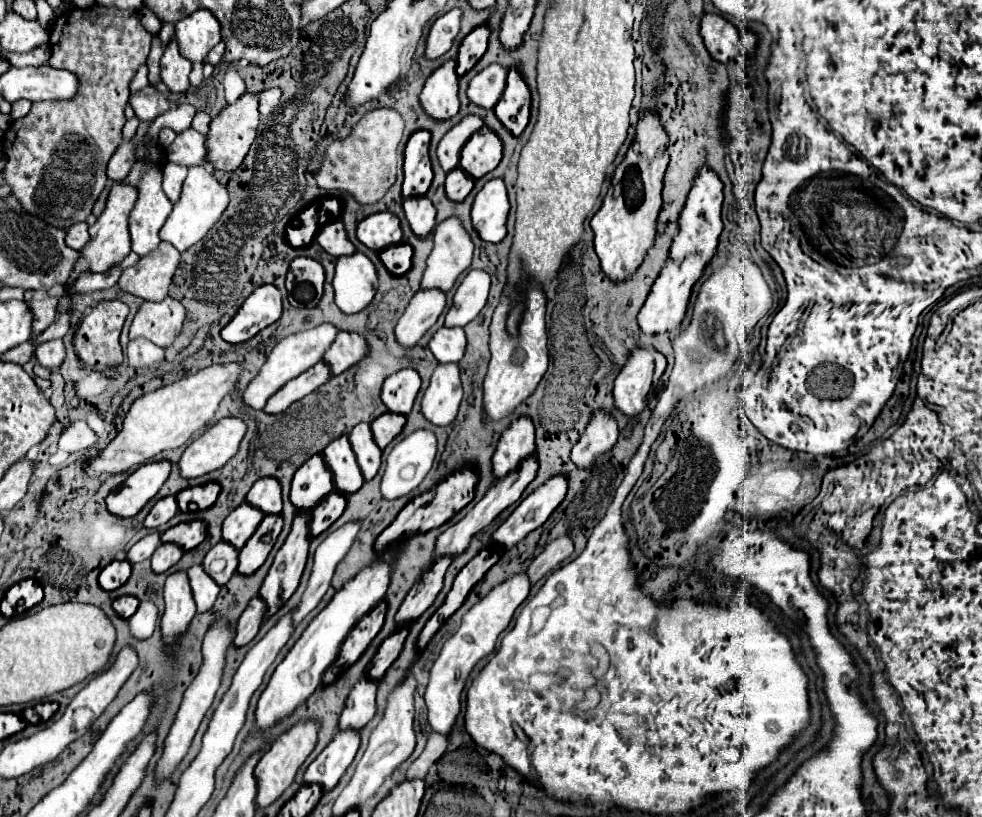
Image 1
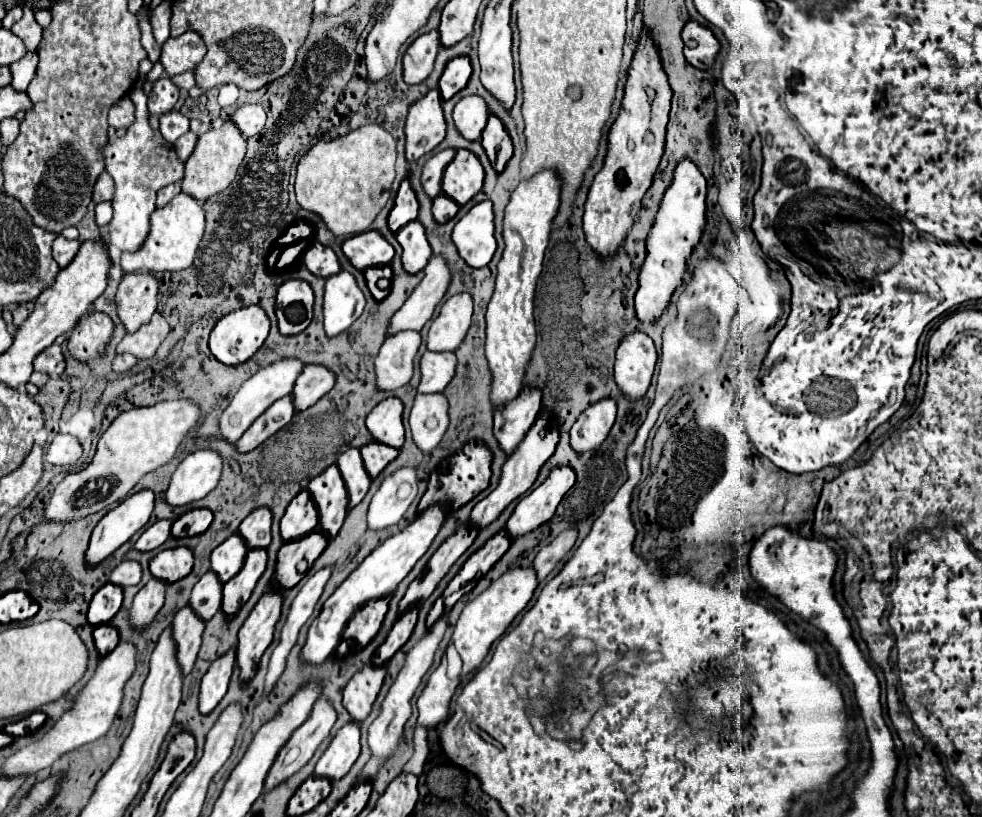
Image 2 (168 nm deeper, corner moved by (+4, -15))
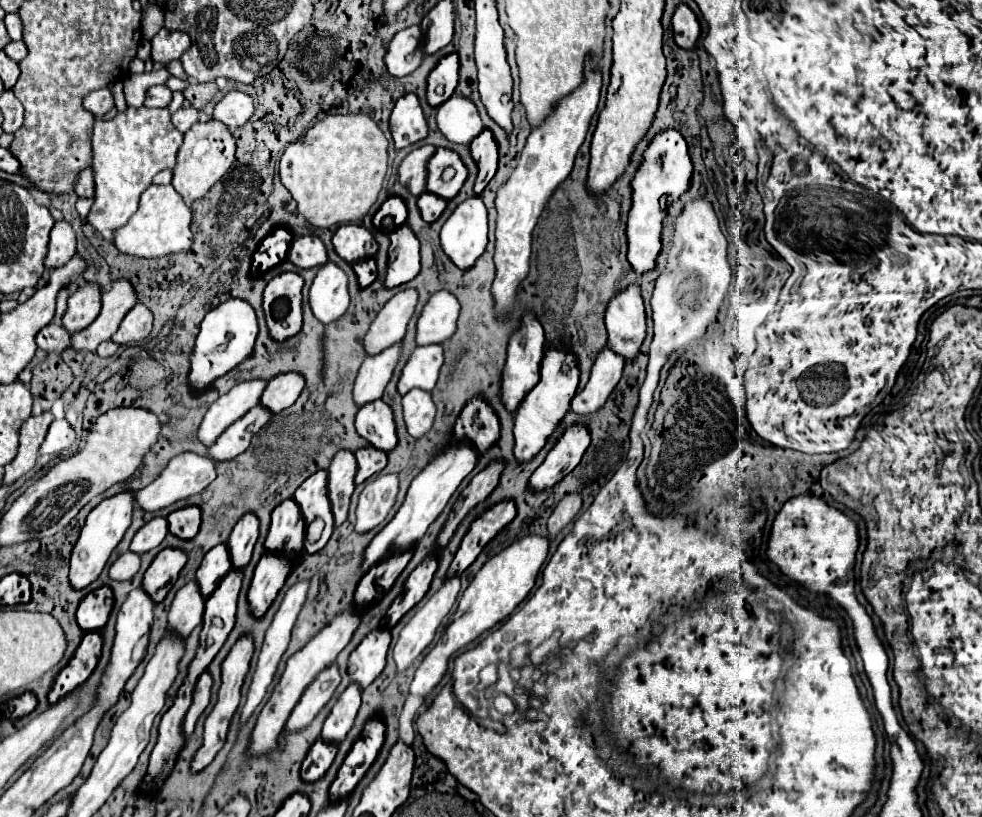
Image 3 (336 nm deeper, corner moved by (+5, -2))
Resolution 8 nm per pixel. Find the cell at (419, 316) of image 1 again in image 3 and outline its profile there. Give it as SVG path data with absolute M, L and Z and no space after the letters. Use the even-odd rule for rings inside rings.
M395 343L393 347L385 349L381 355L373 355L363 361L353 387L353 401L357 407L381 399L385 385L393 375L399 355L401 355L401 343Z

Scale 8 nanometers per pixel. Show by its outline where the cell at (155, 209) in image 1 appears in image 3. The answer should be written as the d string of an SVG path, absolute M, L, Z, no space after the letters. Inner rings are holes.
M127 107L125 111L117 113L113 119L97 119L93 127L93 179L95 179L95 195L93 205L87 215L87 221L99 231L115 231L129 221L139 205L141 193L151 185L151 179L163 171L175 167L175 155L179 145L183 143L183 133L175 129L171 123L171 113L167 109L147 109L147 107Z

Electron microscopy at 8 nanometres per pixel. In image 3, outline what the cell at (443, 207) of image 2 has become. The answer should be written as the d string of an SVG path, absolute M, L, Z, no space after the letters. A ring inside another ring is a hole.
M421 193L419 199L417 199L417 207L419 207L419 213L421 217L427 221L427 223L433 223L441 217L441 213L445 211L447 207L447 201L439 199L437 195L431 195L431 193Z

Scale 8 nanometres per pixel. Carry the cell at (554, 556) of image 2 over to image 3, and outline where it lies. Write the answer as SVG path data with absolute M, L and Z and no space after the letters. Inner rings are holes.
M571 493L565 495L557 505L555 511L549 517L549 537L555 537L581 509L581 495L579 493Z

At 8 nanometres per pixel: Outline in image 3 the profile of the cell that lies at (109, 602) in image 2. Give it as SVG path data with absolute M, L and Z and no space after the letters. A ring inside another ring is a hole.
M99 587L91 591L77 609L77 623L81 631L101 631L107 625L109 613L113 609L113 591L109 587Z

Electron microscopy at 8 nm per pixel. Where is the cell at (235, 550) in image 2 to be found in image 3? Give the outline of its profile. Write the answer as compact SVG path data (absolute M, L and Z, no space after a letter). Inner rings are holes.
M227 545L213 547L201 561L195 581L199 583L199 593L207 599L215 587L223 581L223 577L231 571L231 559L227 559Z

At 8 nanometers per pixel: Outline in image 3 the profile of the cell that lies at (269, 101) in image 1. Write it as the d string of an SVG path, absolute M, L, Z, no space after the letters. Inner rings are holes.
M231 91L215 105L213 119L219 119L231 131L235 131L237 127L245 125L251 119L253 111L255 111L255 105L249 95L245 95L241 91Z

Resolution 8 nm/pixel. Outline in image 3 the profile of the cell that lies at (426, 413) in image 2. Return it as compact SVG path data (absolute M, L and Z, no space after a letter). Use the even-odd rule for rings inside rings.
M411 389L403 397L403 419L411 437L415 439L423 437L433 427L435 419L435 405L431 393L421 389Z

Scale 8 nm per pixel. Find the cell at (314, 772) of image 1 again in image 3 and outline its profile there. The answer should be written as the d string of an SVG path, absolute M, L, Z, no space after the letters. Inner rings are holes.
M351 683L339 695L339 699L333 705L329 717L325 719L321 739L331 741L331 743L343 741L347 731L353 727L353 721L355 721L355 715L359 711L359 705L361 705L361 689L359 689L357 683Z

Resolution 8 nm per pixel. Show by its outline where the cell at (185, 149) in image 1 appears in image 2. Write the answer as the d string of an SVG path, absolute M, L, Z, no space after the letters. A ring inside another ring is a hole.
M186 132L184 136L180 136L180 138L176 140L174 148L176 148L178 160L182 160L182 162L188 160L188 156L190 156L190 154L194 152L194 148L196 148L196 140L198 140L198 136L192 134L192 132Z

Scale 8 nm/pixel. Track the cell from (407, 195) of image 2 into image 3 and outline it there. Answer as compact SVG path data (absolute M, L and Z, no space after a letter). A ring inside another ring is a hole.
M389 197L375 213L373 227L379 231L385 231L385 233L391 233L393 229L401 227L405 223L405 219L407 219L407 207L405 207L403 199Z

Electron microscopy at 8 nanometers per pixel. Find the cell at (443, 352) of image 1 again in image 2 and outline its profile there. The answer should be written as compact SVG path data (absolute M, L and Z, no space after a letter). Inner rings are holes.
M424 352L424 356L420 358L420 370L422 382L418 386L418 392L442 392L454 376L456 356L454 352Z

